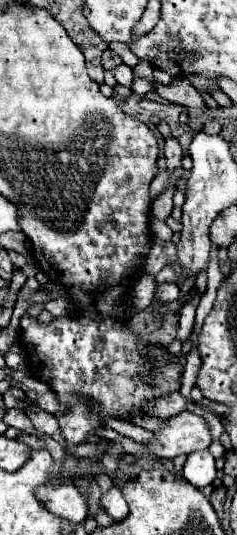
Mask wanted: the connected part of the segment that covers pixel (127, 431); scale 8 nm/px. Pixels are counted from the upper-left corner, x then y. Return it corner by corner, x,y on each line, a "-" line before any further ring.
107,417
107,421
103,421
107,427
111,427
111,429
115,429
119,435
123,435
123,437
129,437
129,439
133,439
133,441
137,441
137,443
141,443
141,441
149,441
153,435
151,435
151,431
147,431
147,429
141,429
141,427
137,427
137,425
131,425
131,423
125,423
123,419
117,419
117,417

